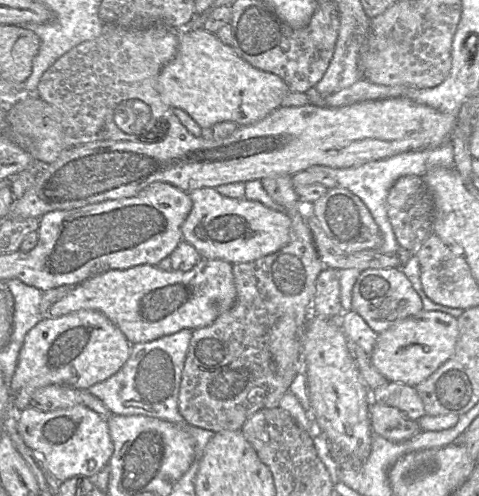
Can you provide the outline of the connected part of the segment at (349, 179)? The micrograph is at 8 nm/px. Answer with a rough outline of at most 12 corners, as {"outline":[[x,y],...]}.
{"outline":[[452,144],[403,152],[355,167],[313,165],[358,196],[379,227],[377,250],[403,248],[387,215],[391,187],[435,166],[454,168]]}

